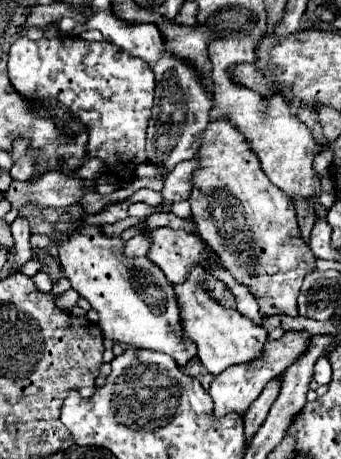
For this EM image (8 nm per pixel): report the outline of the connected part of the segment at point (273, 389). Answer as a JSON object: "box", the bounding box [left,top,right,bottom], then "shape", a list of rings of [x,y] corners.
{"box":[246,378,282,440],"shape":[[[280,378],[270,380],[270,382],[264,386],[262,394],[256,398],[256,402],[250,404],[250,408],[248,408],[248,412],[246,412],[246,438],[248,438],[248,440],[250,440],[252,434],[258,430],[258,426],[266,420],[266,414],[268,414],[270,406],[274,404],[276,396],[280,394],[280,384],[282,384]]]}

